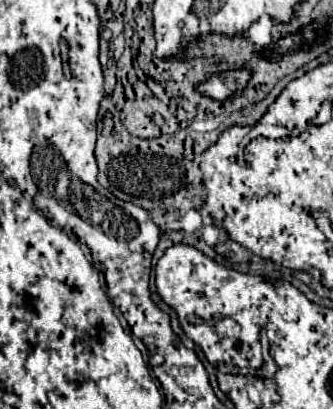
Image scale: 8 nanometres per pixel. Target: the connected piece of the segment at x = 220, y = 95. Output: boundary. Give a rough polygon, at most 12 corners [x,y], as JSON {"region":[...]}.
{"region":[[218,77],[196,85],[204,97],[224,101],[230,97]]}

